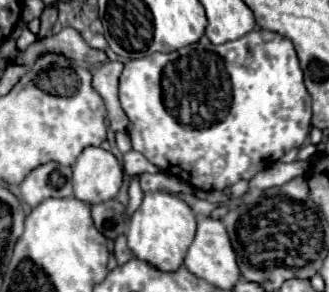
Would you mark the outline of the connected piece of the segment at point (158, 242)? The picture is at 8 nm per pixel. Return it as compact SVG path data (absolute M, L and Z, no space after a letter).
M155 191L145 193L141 207L133 213L131 227L127 233L127 245L137 259L149 263L159 271L173 273L183 265L187 247L191 245L193 237L195 237L195 213L189 209L189 205L173 193Z

